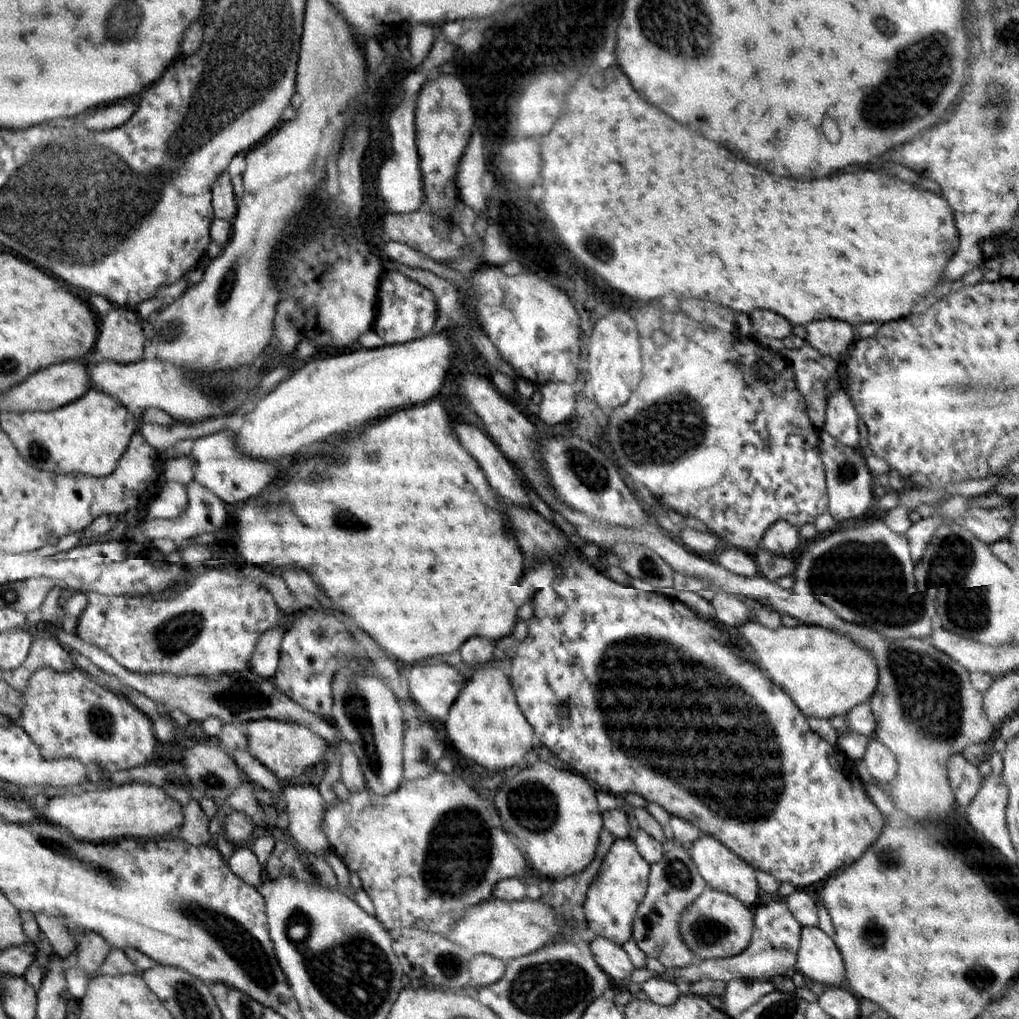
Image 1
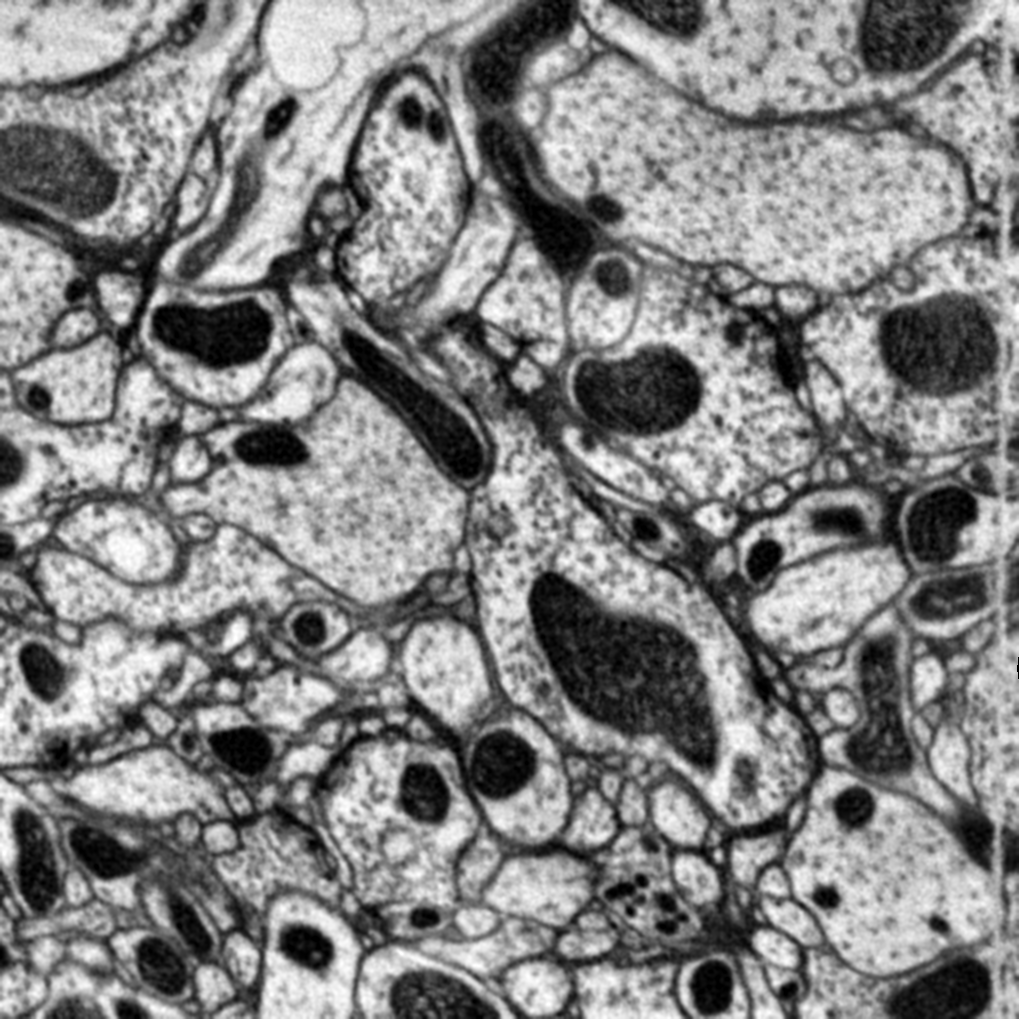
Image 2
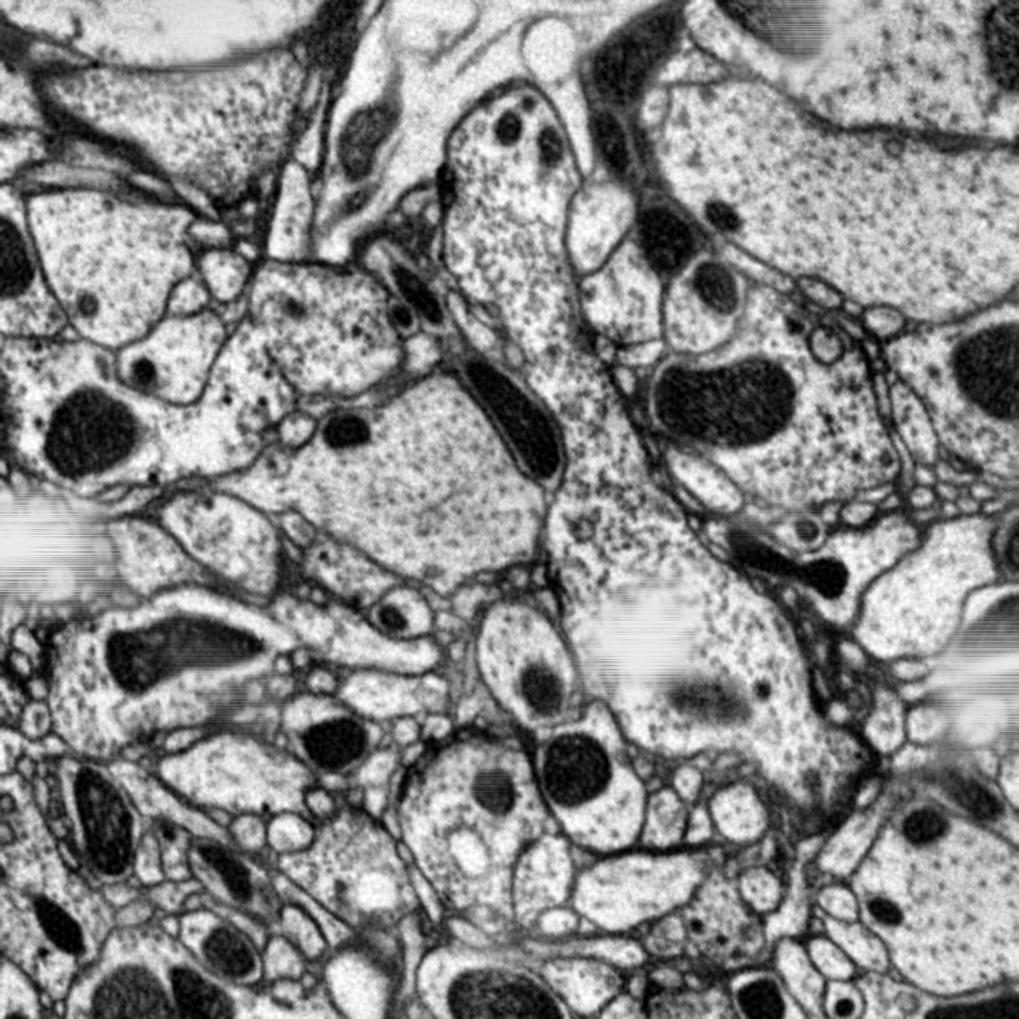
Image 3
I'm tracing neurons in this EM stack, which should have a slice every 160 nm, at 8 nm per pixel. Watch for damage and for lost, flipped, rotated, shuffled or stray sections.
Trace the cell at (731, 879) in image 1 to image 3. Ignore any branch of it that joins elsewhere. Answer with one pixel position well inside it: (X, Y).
(739, 817)

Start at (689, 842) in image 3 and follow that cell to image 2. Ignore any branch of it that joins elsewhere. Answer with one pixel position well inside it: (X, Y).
(633, 810)

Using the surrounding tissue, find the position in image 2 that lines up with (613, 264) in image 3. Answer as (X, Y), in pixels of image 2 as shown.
(515, 263)

